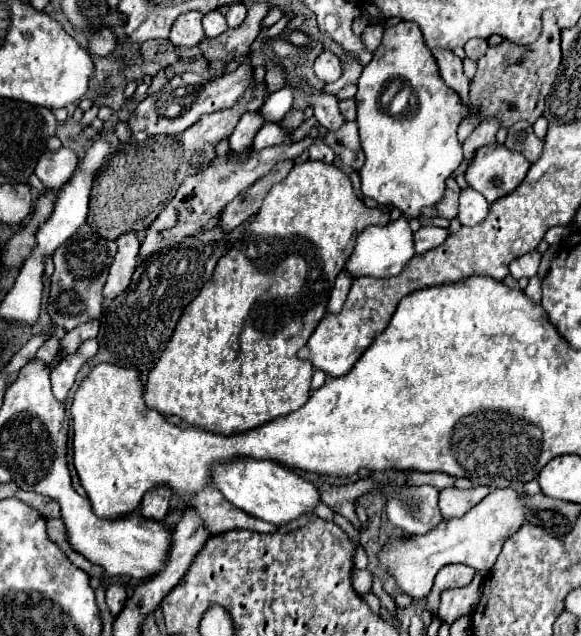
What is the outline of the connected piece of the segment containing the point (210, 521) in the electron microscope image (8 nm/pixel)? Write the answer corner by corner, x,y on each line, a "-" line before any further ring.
208,486
206,490
198,492
190,498
192,508
204,516
204,522
208,524
208,530
212,534
222,534
234,528
254,530
254,532
276,532
272,524
264,524
262,520
252,520
252,516
244,516
238,508
232,508
228,500
224,500
222,492
214,486

